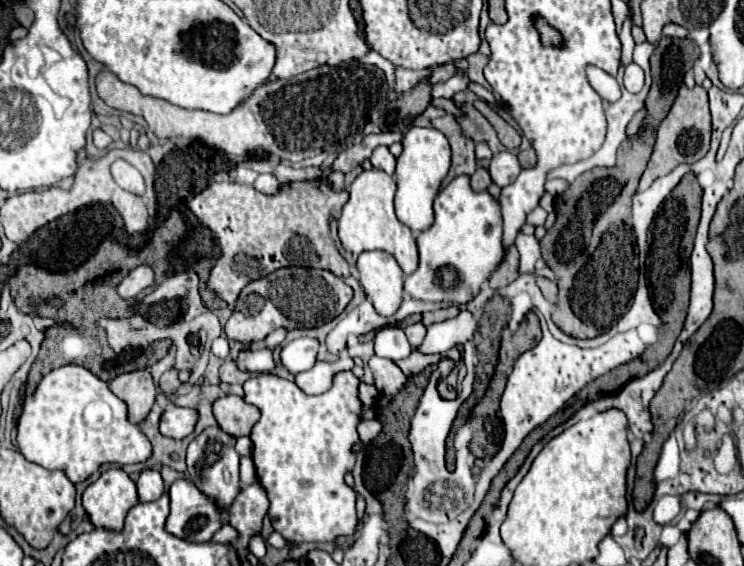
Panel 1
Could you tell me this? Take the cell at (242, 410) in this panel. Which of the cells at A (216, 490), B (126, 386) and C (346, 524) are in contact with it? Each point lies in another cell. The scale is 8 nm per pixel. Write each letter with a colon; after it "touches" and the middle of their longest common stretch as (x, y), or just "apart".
A: touches (224, 431)
B: apart
C: touches (257, 411)

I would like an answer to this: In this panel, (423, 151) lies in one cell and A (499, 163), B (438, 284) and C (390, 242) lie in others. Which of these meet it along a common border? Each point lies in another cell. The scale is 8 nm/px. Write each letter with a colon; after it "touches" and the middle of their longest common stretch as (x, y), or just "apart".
A: apart
B: touches (433, 213)
C: touches (394, 209)

